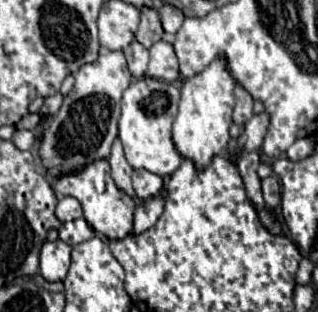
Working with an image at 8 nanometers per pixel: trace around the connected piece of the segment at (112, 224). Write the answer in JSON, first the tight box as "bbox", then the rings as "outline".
{"bbox":[53,159,135,239],"outline":[[[97,159],[97,163],[89,163],[85,171],[77,171],[77,175],[61,175],[61,179],[53,179],[53,189],[59,195],[71,195],[75,197],[85,213],[87,223],[103,237],[107,239],[123,239],[133,229],[133,211],[135,203],[125,191],[121,191],[111,175],[109,175],[109,163],[105,159]]]}

